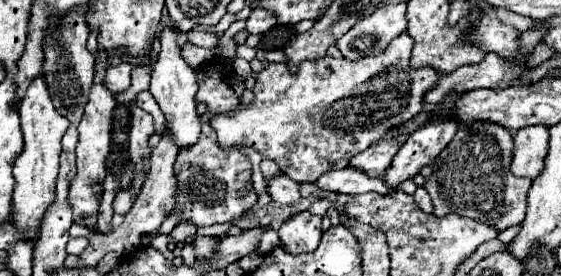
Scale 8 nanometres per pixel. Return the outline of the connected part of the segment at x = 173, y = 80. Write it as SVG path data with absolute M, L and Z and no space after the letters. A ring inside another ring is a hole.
M164 29L162 37L160 37L162 51L160 51L158 61L154 63L152 81L150 81L148 91L154 95L156 103L160 105L160 109L166 117L168 135L178 145L178 149L186 149L186 147L196 145L200 139L200 117L196 113L196 99L194 99L196 91L198 91L198 79L196 79L196 73L182 59L176 39L178 39L178 33L174 29Z

